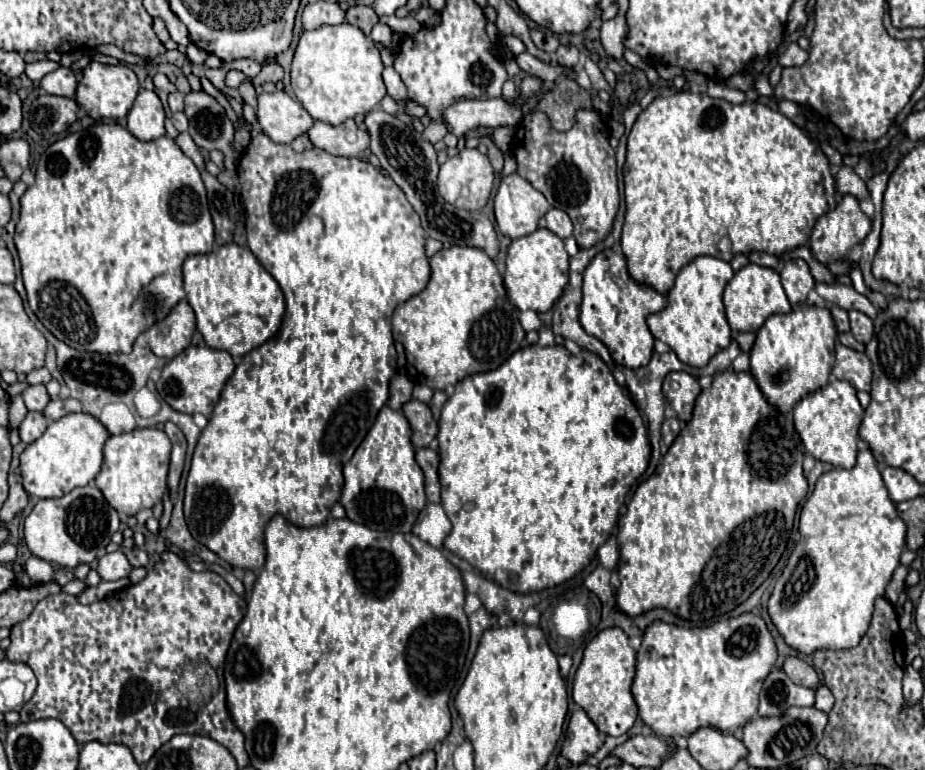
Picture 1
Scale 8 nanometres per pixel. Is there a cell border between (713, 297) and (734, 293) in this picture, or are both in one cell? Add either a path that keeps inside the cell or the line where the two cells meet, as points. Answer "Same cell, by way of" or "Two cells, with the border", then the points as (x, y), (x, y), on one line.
Two cells, with the border (734, 272), (733, 278), (725, 286), (723, 296), (725, 316), (734, 333)

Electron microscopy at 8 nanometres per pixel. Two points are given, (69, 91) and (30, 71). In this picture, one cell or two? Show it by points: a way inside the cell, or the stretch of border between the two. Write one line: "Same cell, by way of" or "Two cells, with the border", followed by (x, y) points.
Two cells, with the border (40, 84), (41, 80), (47, 74), (49, 74), (49, 72), (53, 72), (53, 70), (57, 70), (57, 68), (61, 67)

